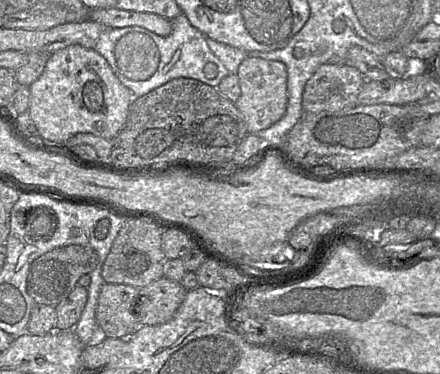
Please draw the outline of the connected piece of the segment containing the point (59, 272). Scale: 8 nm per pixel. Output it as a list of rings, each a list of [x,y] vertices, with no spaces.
[[[73,244],[56,248],[31,264],[27,278],[27,292],[36,304],[56,307],[75,288],[79,278],[90,274],[97,263],[97,253],[89,246]]]

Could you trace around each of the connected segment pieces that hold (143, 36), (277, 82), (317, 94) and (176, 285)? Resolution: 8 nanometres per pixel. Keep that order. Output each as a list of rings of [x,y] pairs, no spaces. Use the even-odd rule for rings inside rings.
[[[183,13],[171,23],[172,32],[168,36],[159,36],[139,26],[106,27],[95,44],[94,50],[106,59],[117,78],[135,97],[176,78],[191,78],[217,88],[221,80],[229,75],[224,64],[210,50],[205,36],[190,24]],[[207,63],[216,66],[214,78],[208,78],[203,72]]]
[[[257,57],[244,59],[236,72],[241,94],[234,103],[241,113],[249,134],[267,129],[279,121],[287,109],[287,68],[284,63]]]
[[[346,63],[318,66],[302,93],[303,113],[337,112],[354,106],[365,81],[358,69]]]
[[[165,276],[139,288],[138,325],[157,325],[169,321],[187,294],[180,283]]]

